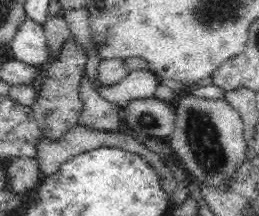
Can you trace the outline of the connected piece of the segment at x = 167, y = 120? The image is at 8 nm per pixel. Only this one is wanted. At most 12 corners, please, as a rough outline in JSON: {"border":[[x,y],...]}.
{"border":[[130,101],[127,125],[166,141],[175,127],[172,103]]}

